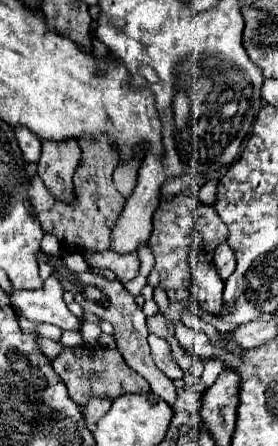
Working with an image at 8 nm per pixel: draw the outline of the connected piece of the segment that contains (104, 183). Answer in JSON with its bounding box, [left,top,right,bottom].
[28,136,124,252]

